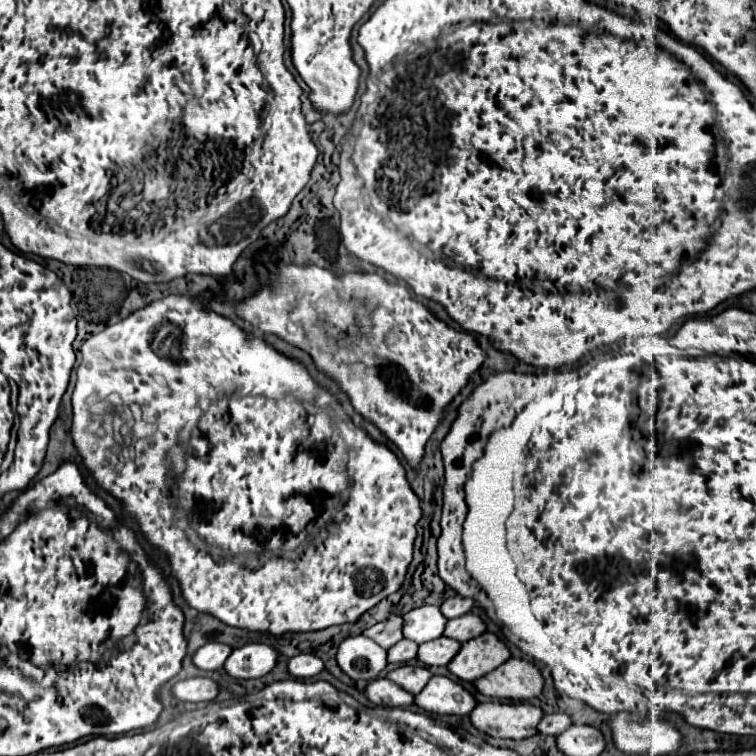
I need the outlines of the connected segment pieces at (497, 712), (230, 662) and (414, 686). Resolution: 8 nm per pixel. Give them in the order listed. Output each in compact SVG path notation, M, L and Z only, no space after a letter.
M487 701L479 703L471 713L471 723L491 735L503 739L525 739L537 733L539 721L545 711L533 703L501 703Z
M249 643L245 647L233 649L225 663L225 671L237 679L263 677L275 669L281 653L265 643Z
M403 665L391 673L387 673L387 679L399 683L401 687L407 687L411 693L423 691L423 687L429 683L433 673L425 665Z

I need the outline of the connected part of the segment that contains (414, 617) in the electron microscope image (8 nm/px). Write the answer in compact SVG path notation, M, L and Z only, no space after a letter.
M423 605L403 615L403 635L415 643L425 643L443 635L447 619L437 605Z

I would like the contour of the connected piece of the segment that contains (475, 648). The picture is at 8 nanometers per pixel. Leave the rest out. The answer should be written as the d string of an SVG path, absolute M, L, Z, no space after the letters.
M485 631L483 635L463 643L461 651L455 655L455 659L451 659L447 669L463 681L477 681L479 677L497 669L509 657L509 647L495 633Z

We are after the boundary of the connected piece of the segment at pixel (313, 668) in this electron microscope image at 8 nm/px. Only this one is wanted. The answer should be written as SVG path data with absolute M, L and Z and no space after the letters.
M301 653L301 655L295 655L289 659L289 673L295 677L295 679L309 679L309 677L315 677L323 671L323 661L317 657L317 655L311 655L311 653Z

